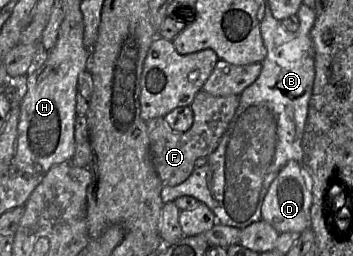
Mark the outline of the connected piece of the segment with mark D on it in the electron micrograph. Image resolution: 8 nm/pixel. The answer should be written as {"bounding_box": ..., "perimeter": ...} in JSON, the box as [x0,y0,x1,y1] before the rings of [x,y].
{"bounding_box":[262,160,311,234],"perimeter":[[[290,160],[280,170],[271,183],[262,204],[262,219],[272,225],[279,233],[301,234],[311,228],[311,182],[302,165]]]}

